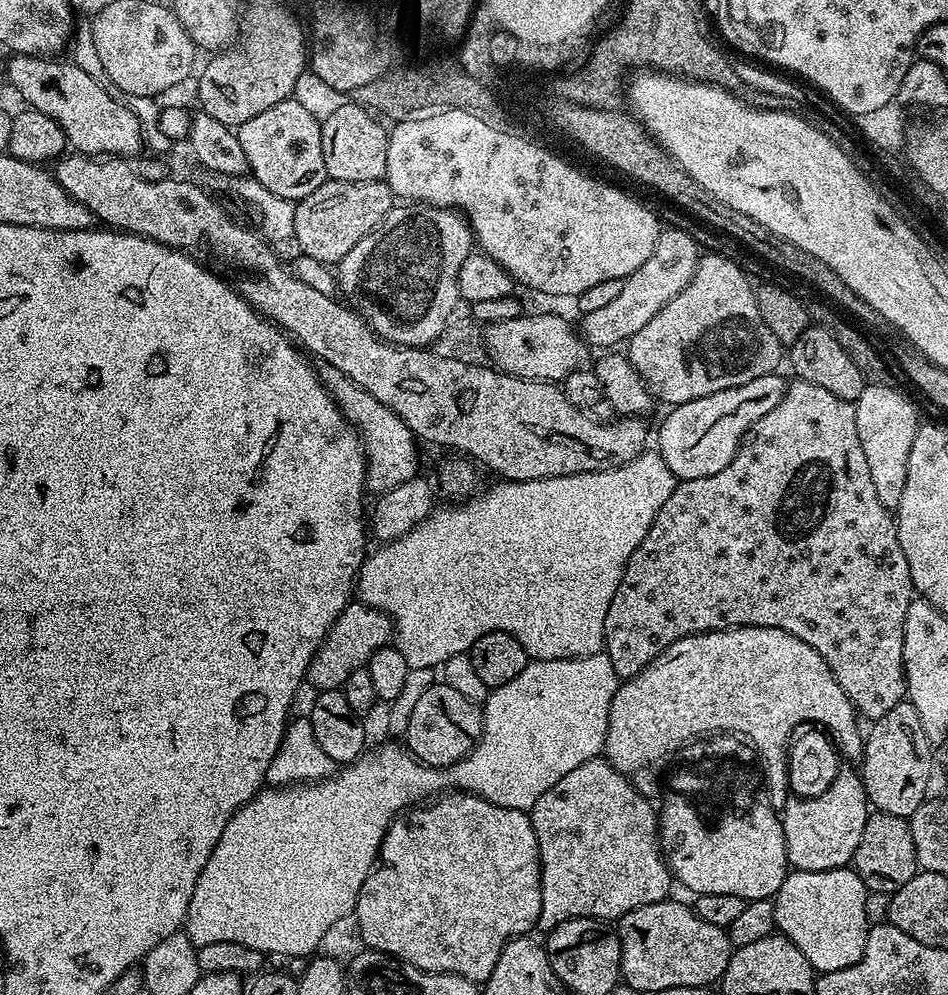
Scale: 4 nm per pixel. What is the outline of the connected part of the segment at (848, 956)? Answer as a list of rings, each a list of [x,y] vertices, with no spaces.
[[[845,866],[813,872],[789,871],[788,877],[776,891],[772,905],[779,935],[794,942],[794,946],[802,950],[806,962],[810,962],[813,970],[821,973],[846,970],[846,966],[854,966],[854,962],[862,958],[866,950],[866,938],[870,927],[868,899],[870,899],[870,893],[865,888],[862,878],[858,878],[858,874],[851,867]]]

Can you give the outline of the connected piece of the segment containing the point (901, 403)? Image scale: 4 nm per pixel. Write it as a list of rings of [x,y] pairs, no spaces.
[[[865,385],[855,403],[855,426],[862,452],[870,469],[874,490],[884,508],[894,510],[901,501],[906,474],[909,472],[910,447],[920,425],[909,400],[894,386]]]

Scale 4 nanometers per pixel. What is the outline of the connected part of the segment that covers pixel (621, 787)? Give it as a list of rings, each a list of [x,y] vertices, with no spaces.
[[[603,758],[586,762],[582,766],[578,766],[578,770],[570,770],[570,774],[566,774],[566,778],[562,778],[559,782],[554,782],[554,786],[550,786],[550,790],[546,790],[546,794],[542,794],[538,798],[538,802],[530,810],[530,815],[532,817],[532,829],[536,835],[538,850],[540,851],[542,910],[540,911],[538,924],[541,929],[544,927],[544,930],[551,930],[570,918],[582,918],[583,916],[589,916],[595,920],[605,922],[616,922],[619,921],[621,916],[638,906],[669,899],[671,892],[668,891],[671,890],[672,884],[674,888],[674,877],[671,868],[668,866],[665,853],[662,851],[662,841],[658,831],[658,812],[654,804],[652,808],[652,803],[653,801],[649,797],[642,795],[633,786],[631,780],[628,780],[618,770],[614,770],[614,766]]]

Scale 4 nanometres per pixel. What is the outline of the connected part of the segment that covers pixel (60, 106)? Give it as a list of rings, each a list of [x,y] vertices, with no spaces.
[[[19,54],[7,58],[8,80],[13,90],[25,100],[23,103],[27,107],[46,114],[46,118],[54,118],[54,122],[62,126],[69,149],[85,156],[105,157],[115,154],[121,158],[135,157],[141,151],[140,122],[131,107],[90,78],[85,70],[67,59],[60,60],[64,58]]]

